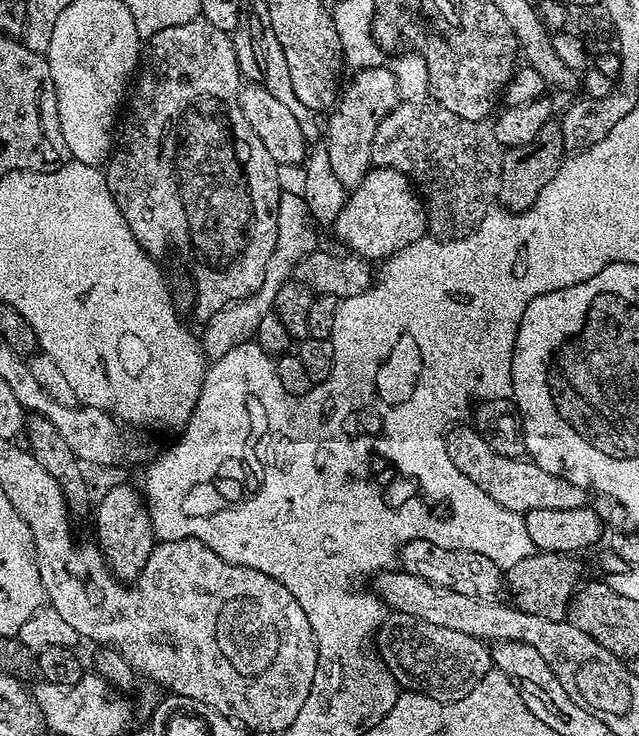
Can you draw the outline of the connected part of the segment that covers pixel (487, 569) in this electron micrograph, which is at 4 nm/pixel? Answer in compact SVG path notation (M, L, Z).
M429 540L406 542L398 553L398 564L403 571L418 578L426 578L426 582L437 584L446 590L458 590L458 594L470 594L470 598L479 600L497 599L506 584L505 573L494 562L490 562L486 554L438 546Z

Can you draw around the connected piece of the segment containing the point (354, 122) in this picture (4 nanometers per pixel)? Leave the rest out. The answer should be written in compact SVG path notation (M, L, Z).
M387 67L361 68L353 76L356 77L349 84L347 81L342 95L326 116L328 119L326 147L330 166L334 166L338 182L342 182L348 190L360 184L368 169L373 167L370 146L374 146L374 130L378 130L382 118L387 112L391 112L401 99L396 76Z

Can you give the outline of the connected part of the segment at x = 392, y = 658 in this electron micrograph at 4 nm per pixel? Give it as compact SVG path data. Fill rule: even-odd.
M401 612L385 615L374 637L374 648L379 659L391 670L392 677L396 679L401 689L421 692L441 704L466 698L466 694L470 694L470 690L474 690L474 686L478 686L478 682L482 682L484 675L493 667L492 654L485 641L470 634L462 634L458 630L446 630L446 626L430 626L430 622L410 618Z

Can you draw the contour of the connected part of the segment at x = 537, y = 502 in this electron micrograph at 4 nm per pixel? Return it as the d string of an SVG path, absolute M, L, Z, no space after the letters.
M464 426L449 427L444 445L450 454L450 462L478 486L498 506L506 506L506 510L514 510L521 514L530 510L574 510L583 508L589 503L590 496L585 489L574 486L574 482L566 482L566 478L558 478L554 474L546 474L542 466L538 466L531 458L517 458L503 456L490 450L490 442L482 438L475 427L460 428Z

